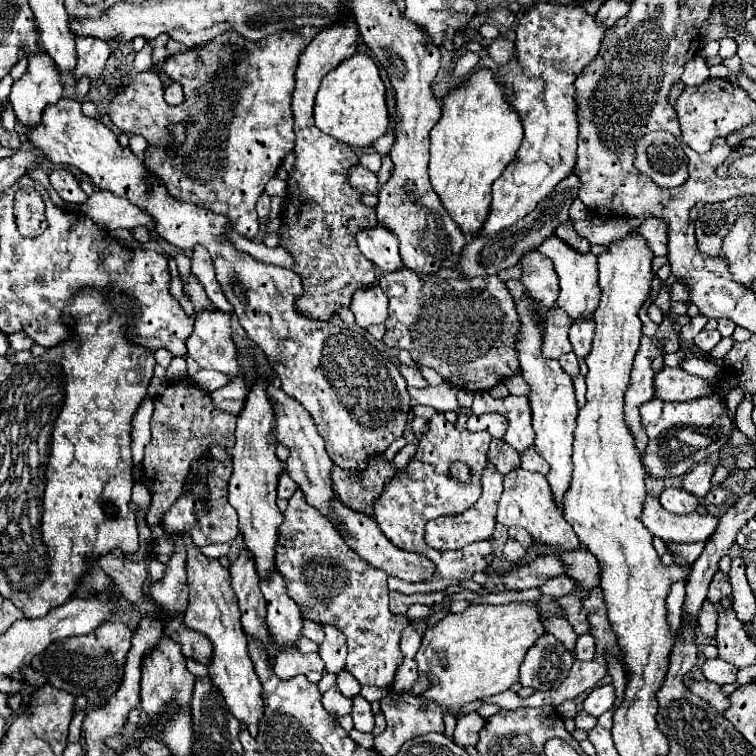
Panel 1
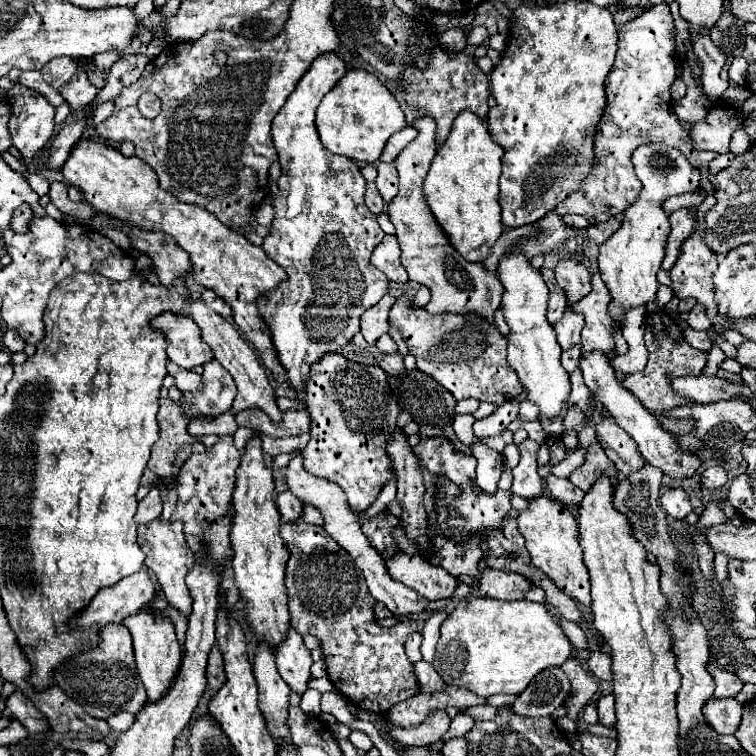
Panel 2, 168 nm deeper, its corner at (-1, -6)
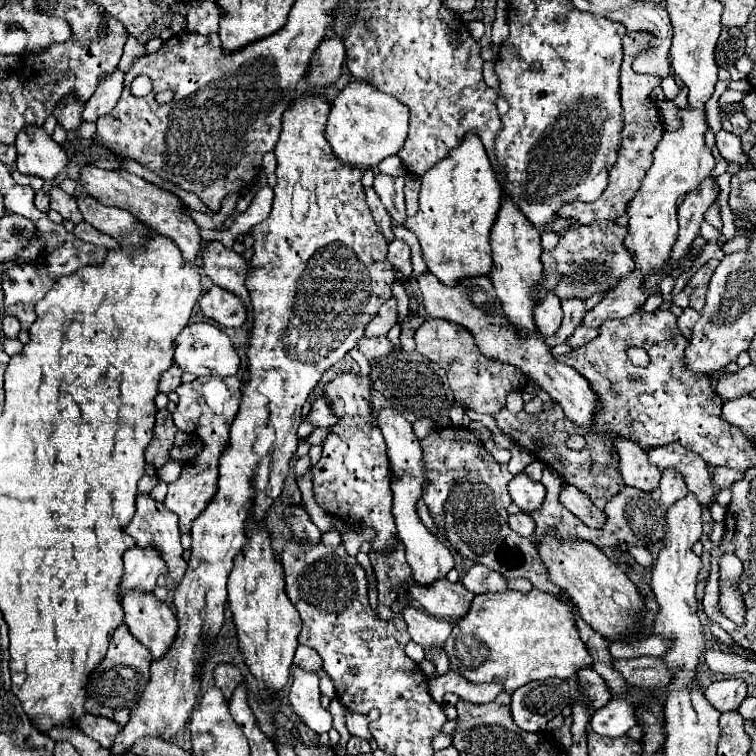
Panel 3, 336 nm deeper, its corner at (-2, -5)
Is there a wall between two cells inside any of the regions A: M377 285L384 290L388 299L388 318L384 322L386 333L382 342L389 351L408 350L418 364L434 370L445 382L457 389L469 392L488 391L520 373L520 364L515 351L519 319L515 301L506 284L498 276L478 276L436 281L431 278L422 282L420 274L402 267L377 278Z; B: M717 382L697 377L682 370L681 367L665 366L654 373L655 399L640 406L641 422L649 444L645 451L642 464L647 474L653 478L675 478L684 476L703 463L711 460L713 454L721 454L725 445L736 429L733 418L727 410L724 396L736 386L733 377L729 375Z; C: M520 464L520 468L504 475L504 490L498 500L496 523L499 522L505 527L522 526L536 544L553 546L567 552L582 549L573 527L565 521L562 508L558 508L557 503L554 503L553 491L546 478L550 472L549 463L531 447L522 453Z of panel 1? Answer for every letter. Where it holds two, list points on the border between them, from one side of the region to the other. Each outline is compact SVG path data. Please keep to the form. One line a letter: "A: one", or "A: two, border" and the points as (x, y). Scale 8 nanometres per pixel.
A: one
B: two, border (717, 384), (712, 393), (694, 399), (678, 401), (658, 399), (656, 396)
C: two, border (520, 468), (538, 472), (545, 476)

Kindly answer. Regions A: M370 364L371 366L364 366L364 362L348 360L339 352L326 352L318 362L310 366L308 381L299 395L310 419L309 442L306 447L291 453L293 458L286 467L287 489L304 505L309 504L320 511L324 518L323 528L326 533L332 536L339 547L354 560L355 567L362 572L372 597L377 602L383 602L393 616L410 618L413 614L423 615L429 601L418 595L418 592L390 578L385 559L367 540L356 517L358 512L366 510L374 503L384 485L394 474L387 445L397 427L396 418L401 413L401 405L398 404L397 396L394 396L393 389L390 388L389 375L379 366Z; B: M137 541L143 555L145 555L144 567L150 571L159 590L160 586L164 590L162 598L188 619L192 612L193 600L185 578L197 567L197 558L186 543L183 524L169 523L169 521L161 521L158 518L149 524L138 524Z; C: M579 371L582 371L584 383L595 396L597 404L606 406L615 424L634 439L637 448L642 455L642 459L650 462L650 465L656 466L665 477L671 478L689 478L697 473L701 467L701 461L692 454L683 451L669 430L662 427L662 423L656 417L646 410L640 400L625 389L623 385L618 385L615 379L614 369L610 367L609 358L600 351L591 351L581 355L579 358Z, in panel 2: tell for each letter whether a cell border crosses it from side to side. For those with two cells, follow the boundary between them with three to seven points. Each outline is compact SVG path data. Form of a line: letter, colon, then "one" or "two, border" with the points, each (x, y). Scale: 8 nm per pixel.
A: two, border (301, 450), (302, 464), (315, 475), (332, 480), (345, 494), (347, 503), (357, 513)
B: one
C: one

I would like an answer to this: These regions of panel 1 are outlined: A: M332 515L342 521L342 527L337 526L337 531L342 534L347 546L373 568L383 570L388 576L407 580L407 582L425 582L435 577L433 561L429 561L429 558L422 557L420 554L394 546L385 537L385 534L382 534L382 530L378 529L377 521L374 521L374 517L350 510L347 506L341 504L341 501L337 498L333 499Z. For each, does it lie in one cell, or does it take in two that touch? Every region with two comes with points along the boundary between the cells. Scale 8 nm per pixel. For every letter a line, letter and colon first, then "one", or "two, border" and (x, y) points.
A: one

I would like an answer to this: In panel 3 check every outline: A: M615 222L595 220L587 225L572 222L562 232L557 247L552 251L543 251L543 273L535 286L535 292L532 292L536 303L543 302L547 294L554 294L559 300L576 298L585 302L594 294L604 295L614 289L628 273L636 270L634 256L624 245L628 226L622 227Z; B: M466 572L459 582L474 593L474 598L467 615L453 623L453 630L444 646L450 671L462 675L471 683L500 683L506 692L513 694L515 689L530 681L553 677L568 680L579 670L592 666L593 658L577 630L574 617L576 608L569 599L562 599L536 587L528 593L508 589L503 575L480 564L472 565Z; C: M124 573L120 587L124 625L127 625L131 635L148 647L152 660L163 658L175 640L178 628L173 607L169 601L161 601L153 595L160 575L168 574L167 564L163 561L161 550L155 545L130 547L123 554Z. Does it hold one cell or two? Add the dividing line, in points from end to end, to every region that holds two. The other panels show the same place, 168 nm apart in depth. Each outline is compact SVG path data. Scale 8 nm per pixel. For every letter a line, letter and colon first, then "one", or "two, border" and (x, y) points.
A: one
B: two, border (507, 589), (500, 592), (489, 591), (474, 594)
C: two, border (151, 592), (134, 587), (127, 589), (121, 595)

